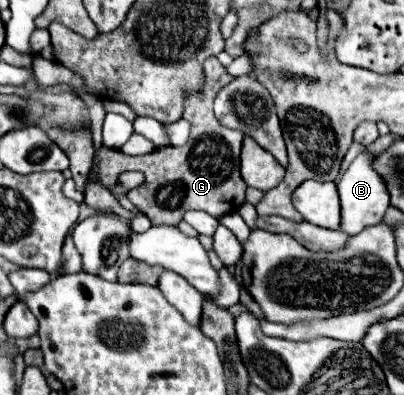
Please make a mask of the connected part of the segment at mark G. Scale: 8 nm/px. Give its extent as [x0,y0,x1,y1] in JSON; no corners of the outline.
[97,56,247,226]

